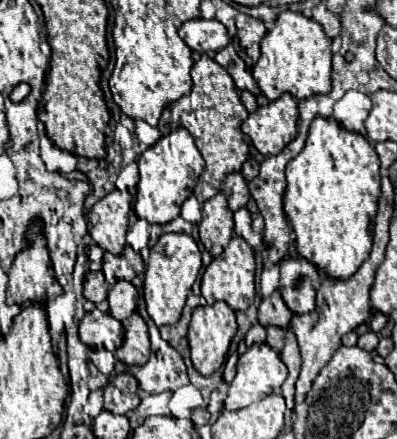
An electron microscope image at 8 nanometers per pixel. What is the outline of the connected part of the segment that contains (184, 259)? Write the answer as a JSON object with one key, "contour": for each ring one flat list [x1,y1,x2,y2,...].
{"contour":[[163,233,159,241,149,251,149,261,145,269,145,287,143,295,147,301,147,313,157,327,173,325,181,317,187,293,191,291,201,269,201,251,195,239,187,233]]}

